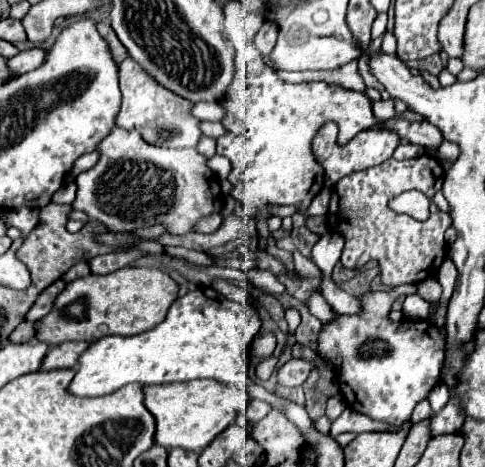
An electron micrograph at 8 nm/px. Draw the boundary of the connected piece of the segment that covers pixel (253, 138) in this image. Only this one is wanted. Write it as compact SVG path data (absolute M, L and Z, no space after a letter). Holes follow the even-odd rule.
M233 48L233 82L227 88L227 100L223 100L223 108L227 108L231 116L227 116L227 132L217 138L217 154L223 154L231 160L231 196L241 202L245 210L245 220L250 217L259 220L257 228L260 250L267 249L268 238L271 236L267 228L269 214L265 210L265 204L287 204L297 206L301 212L305 212L313 196L321 192L325 184L325 174L323 166L319 166L313 154L311 144L323 124L335 122L339 126L339 144L347 144L357 132L373 126L395 130L399 138L405 138L411 144L421 146L423 150L435 150L443 142L439 128L431 126L429 122L379 122L371 112L371 100L365 96L365 92L347 90L343 86L327 82L283 82L256 49L247 52L245 62L239 62L239 58L235 62ZM247 74L252 75L252 82L244 78Z

